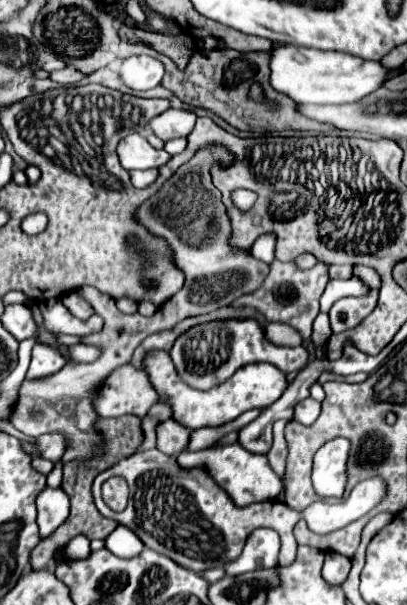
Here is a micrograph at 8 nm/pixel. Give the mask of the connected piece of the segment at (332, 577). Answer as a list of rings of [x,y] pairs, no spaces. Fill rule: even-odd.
[[[326,555],[324,567],[322,567],[322,575],[326,577],[328,583],[340,585],[344,581],[344,577],[348,577],[348,571],[350,571],[350,567],[344,567],[344,557]]]

